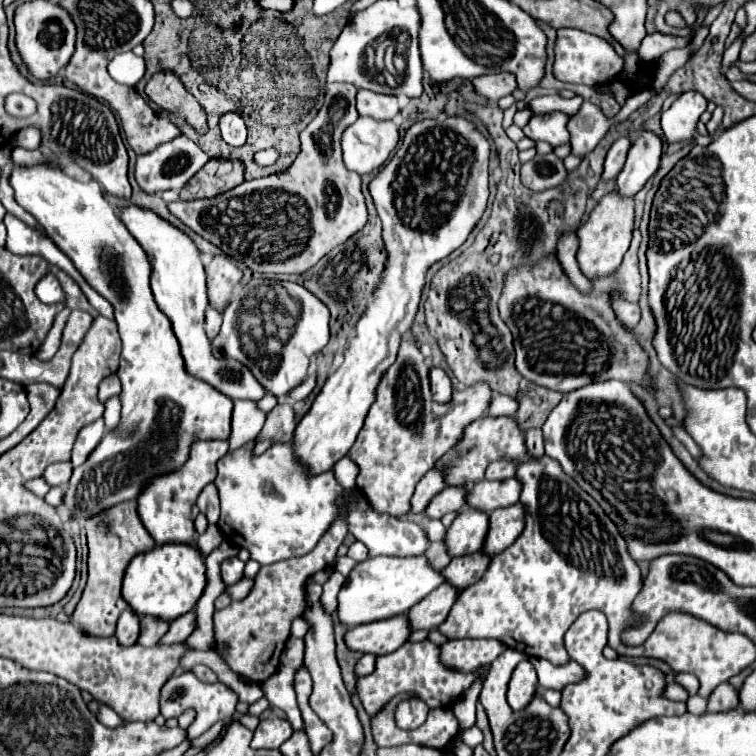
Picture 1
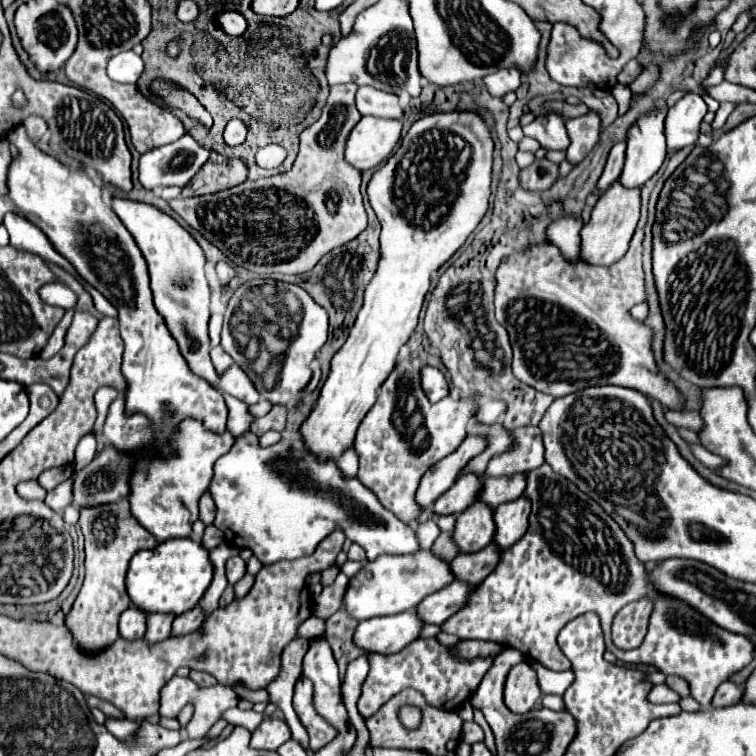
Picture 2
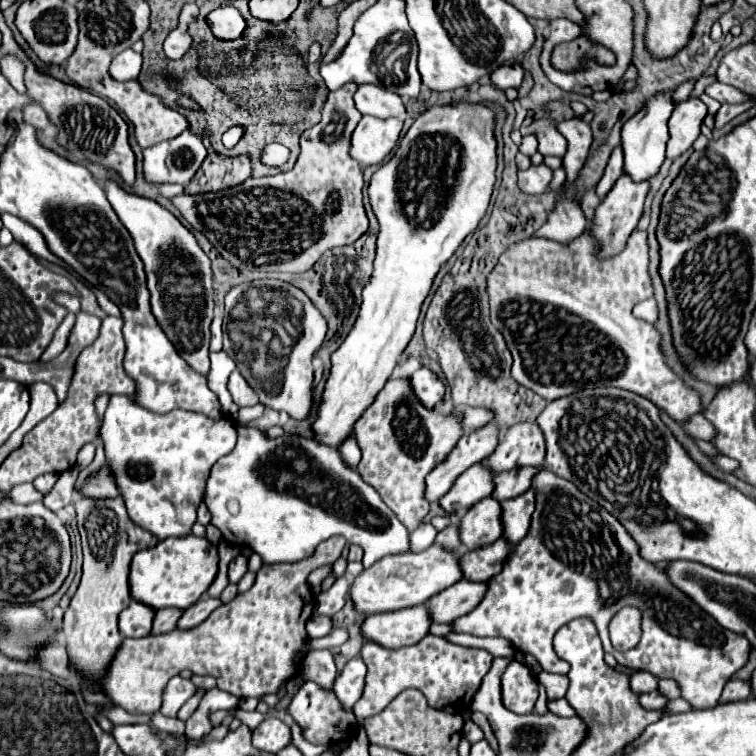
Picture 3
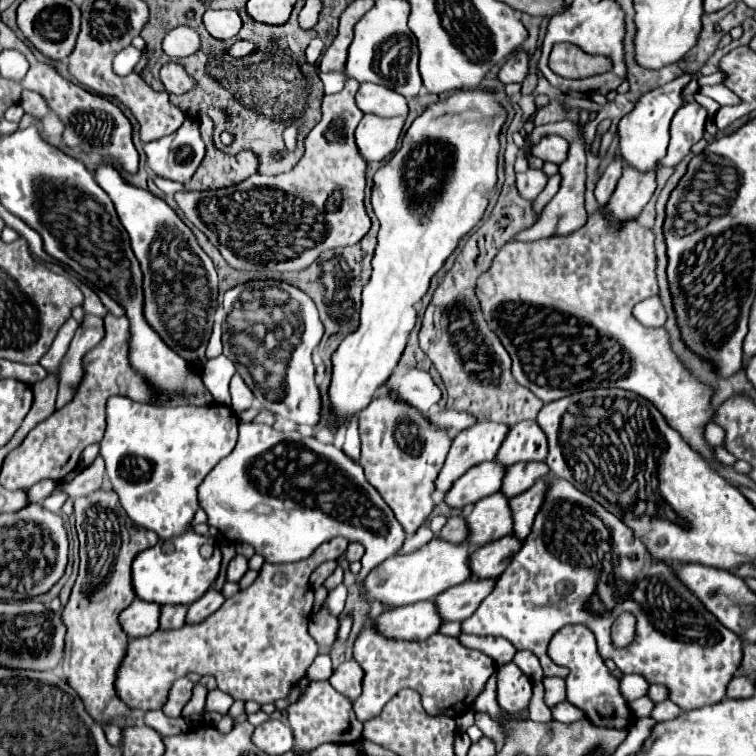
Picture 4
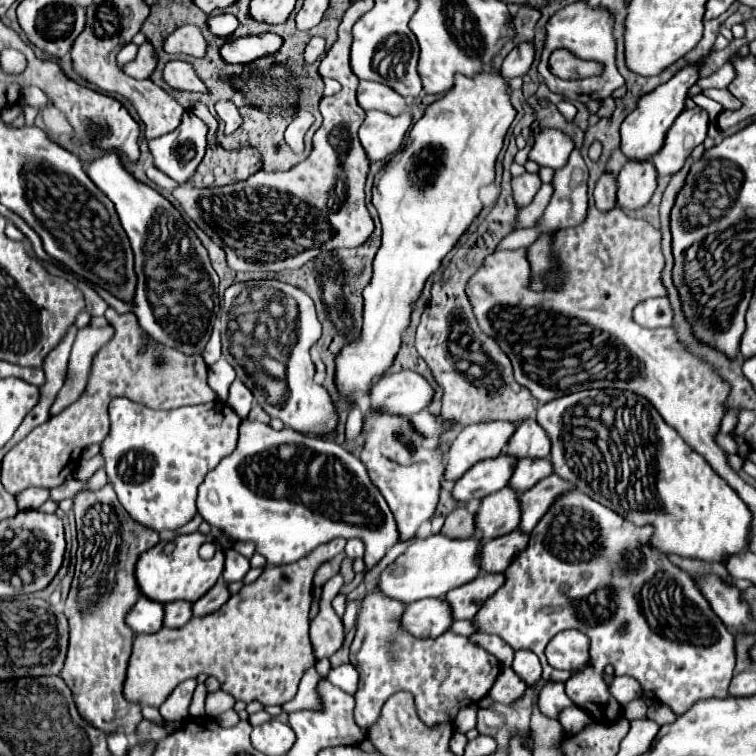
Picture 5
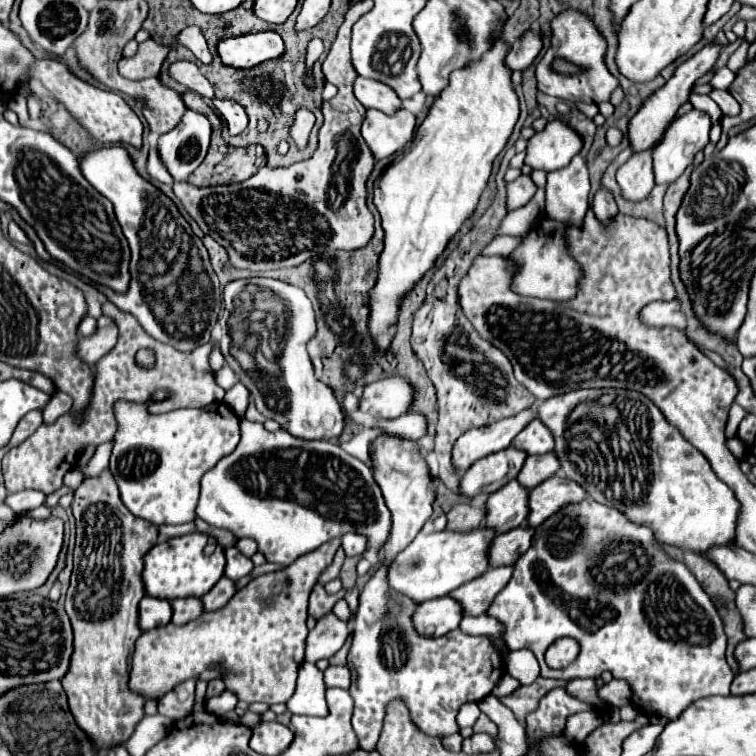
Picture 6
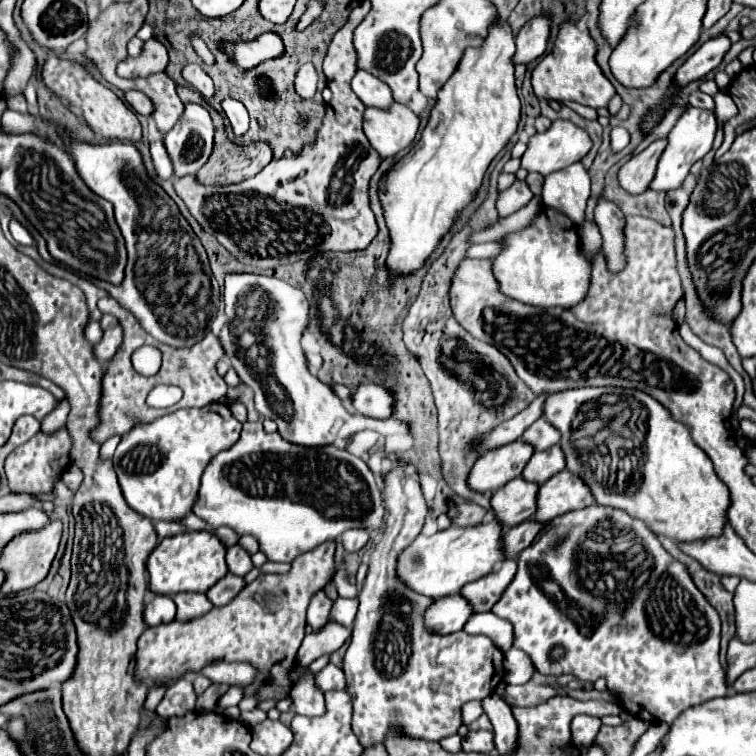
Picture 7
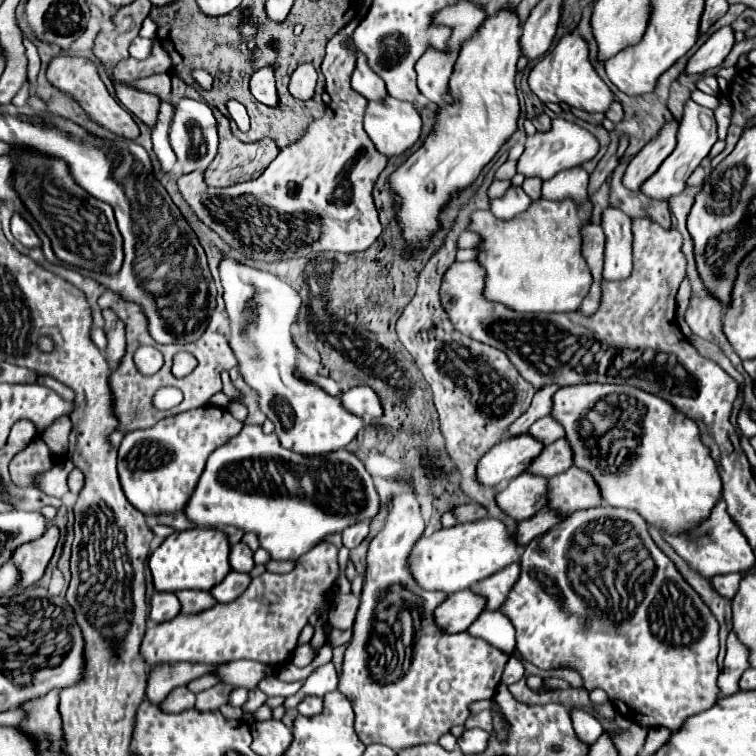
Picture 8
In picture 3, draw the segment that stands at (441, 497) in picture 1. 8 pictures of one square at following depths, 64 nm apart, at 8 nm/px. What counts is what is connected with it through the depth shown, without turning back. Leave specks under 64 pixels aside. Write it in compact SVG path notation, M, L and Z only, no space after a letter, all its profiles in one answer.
M474 464L456 480L456 484L450 488L446 496L440 498L440 506L444 512L452 514L458 510L466 510L480 502L482 498L490 496L492 492L492 472L488 472L486 466Z

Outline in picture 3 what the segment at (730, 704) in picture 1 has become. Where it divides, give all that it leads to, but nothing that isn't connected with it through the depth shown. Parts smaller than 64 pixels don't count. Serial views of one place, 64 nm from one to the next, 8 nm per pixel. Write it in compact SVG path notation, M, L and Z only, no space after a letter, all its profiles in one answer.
M730 678L722 690L720 696L720 704L728 704L728 702L738 702L738 700L746 700L750 696L750 684L742 682L738 678Z

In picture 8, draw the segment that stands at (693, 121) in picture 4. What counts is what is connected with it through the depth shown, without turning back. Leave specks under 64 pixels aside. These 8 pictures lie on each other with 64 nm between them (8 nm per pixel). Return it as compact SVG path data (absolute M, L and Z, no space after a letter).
M688 100L686 106L684 106L684 116L682 120L678 122L678 134L676 134L676 148L672 150L672 154L660 164L660 168L656 170L654 176L650 176L644 184L642 184L642 192L650 198L662 198L662 200L668 200L670 196L678 194L684 190L686 186L686 180L688 176L692 174L692 170L702 162L704 156L708 156L710 148L714 146L716 142L716 120L714 120L714 114L712 110L708 108L702 108L698 106L696 102Z

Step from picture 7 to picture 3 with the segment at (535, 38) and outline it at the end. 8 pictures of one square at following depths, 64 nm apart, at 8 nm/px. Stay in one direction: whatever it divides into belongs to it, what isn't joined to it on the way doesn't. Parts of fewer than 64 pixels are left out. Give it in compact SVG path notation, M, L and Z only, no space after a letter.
M504 66L492 72L490 80L492 80L492 86L496 86L498 90L508 90L508 88L520 88L522 76L524 76L524 70L520 66Z

